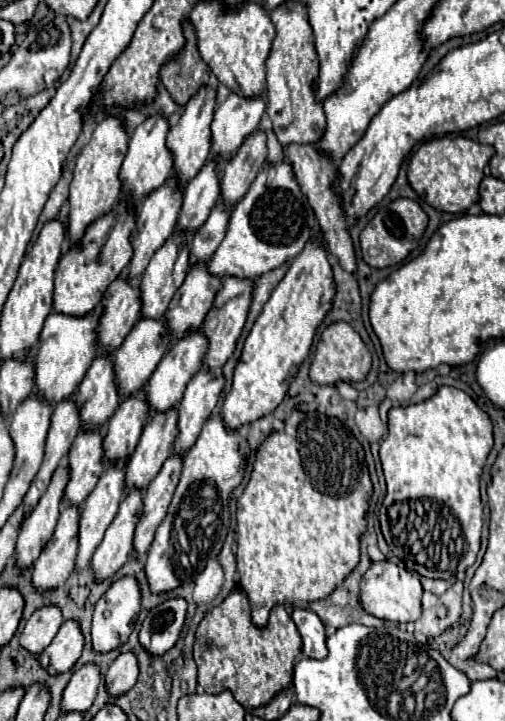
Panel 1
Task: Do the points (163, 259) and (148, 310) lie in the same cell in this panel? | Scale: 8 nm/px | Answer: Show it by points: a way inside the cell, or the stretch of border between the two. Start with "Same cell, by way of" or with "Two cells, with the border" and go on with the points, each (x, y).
Same cell, by way of (153, 297)

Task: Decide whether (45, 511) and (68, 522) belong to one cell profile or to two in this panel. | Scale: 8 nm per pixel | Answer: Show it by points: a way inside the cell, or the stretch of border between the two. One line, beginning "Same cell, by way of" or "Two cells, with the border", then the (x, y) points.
Two cells, with the border (32, 567), (33, 563), (40, 557), (44, 546), (54, 535), (64, 504)

